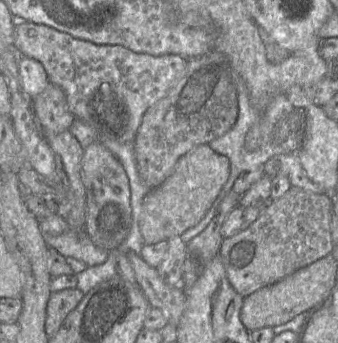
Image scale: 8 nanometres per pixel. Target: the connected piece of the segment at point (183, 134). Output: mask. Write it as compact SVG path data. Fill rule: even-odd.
M215 52L187 60L184 74L172 86L165 97L151 106L143 115L134 140L134 153L139 176L144 185L152 190L160 186L173 172L178 160L201 144L223 136L234 125L238 115L237 89L232 82L235 71L228 58L215 58Z

